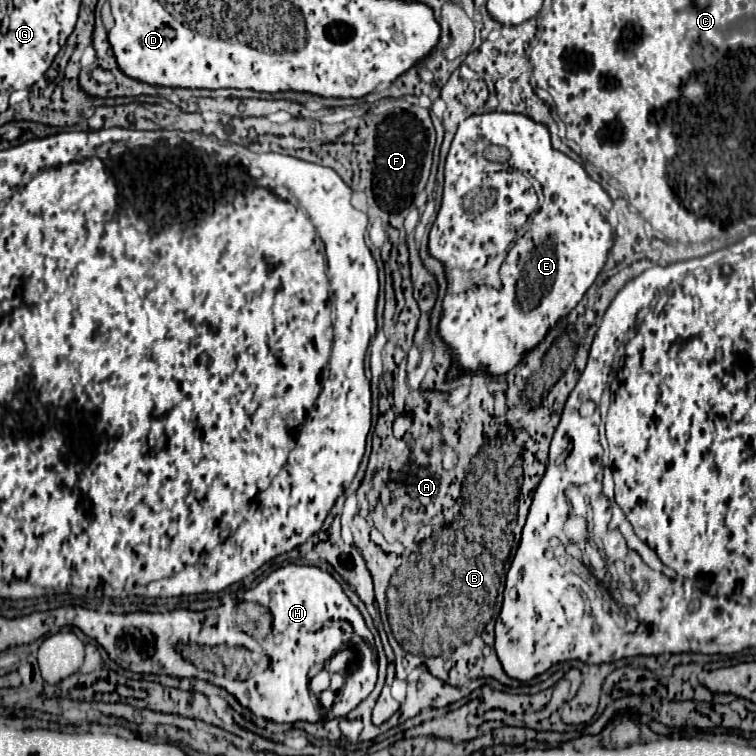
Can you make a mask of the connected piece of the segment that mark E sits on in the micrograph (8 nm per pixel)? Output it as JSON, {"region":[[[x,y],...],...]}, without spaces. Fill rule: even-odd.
{"region":[[[491,111],[491,113],[481,113],[481,115],[471,115],[467,117],[457,133],[455,139],[451,143],[449,155],[447,155],[447,163],[445,163],[445,191],[443,191],[443,203],[441,209],[437,213],[437,219],[431,227],[429,233],[429,251],[433,257],[437,257],[439,261],[445,263],[445,271],[447,271],[447,295],[443,299],[443,319],[439,323],[439,333],[443,337],[443,341],[449,345],[451,353],[453,353],[453,369],[449,373],[449,377],[455,377],[459,371],[469,371],[469,369],[477,369],[477,367],[487,367],[491,375],[501,375],[507,373],[509,369],[513,369],[519,363],[519,357],[523,357],[523,353],[527,353],[531,347],[535,347],[541,339],[543,333],[547,333],[547,329],[551,325],[555,325],[555,321],[559,321],[559,317],[567,315],[585,295],[585,291],[593,285],[597,273],[601,271],[601,267],[605,265],[607,253],[611,249],[611,241],[613,241],[613,227],[607,221],[607,213],[611,209],[611,197],[607,195],[607,191],[593,181],[587,171],[575,163],[573,159],[569,159],[565,153],[553,149],[551,145],[551,135],[545,123],[537,123],[531,117],[523,115],[523,113],[499,113],[499,111]],[[489,145],[497,145],[497,147],[505,147],[509,149],[509,159],[505,163],[499,161],[489,161],[483,155],[483,149]],[[503,257],[503,263],[499,267],[499,289],[493,285],[485,285],[485,283],[477,283],[473,281],[473,275],[477,271],[481,271],[491,259]]]}

